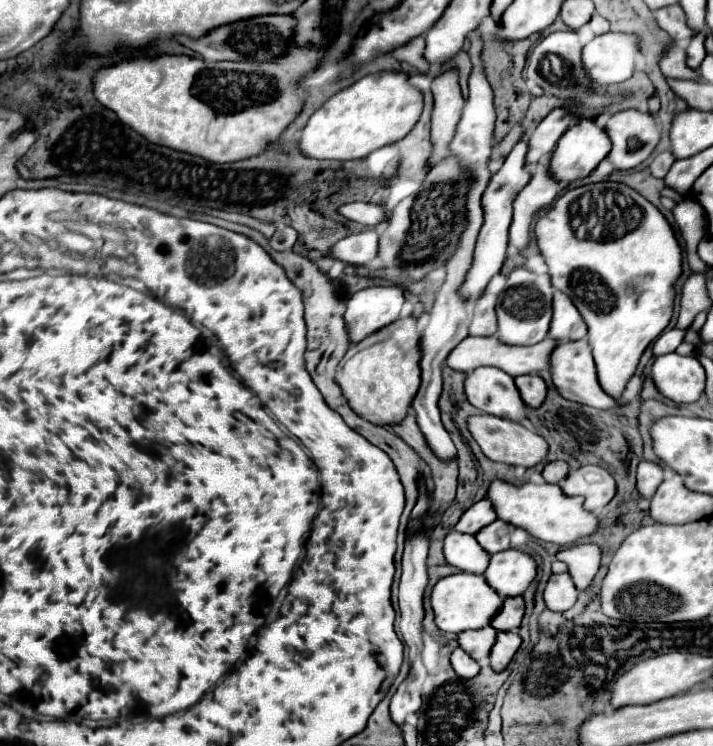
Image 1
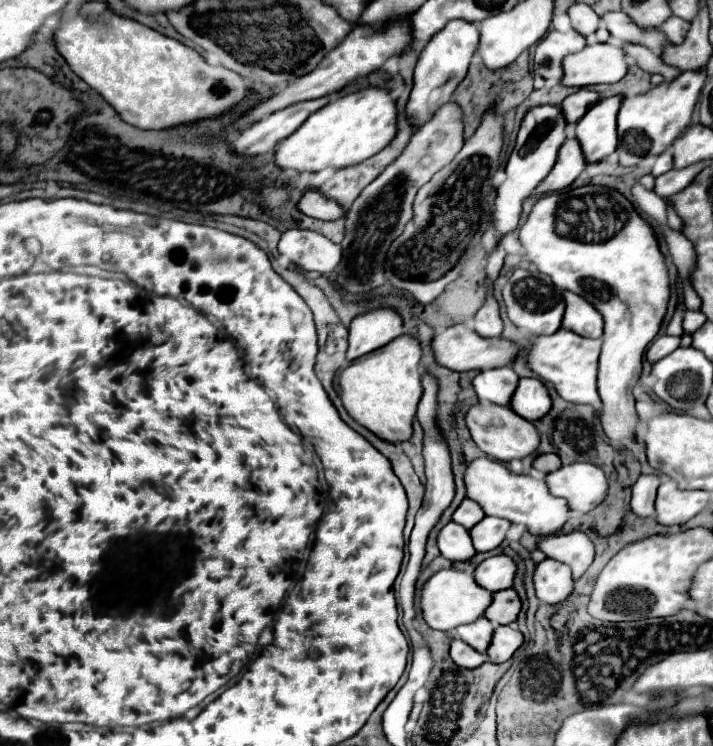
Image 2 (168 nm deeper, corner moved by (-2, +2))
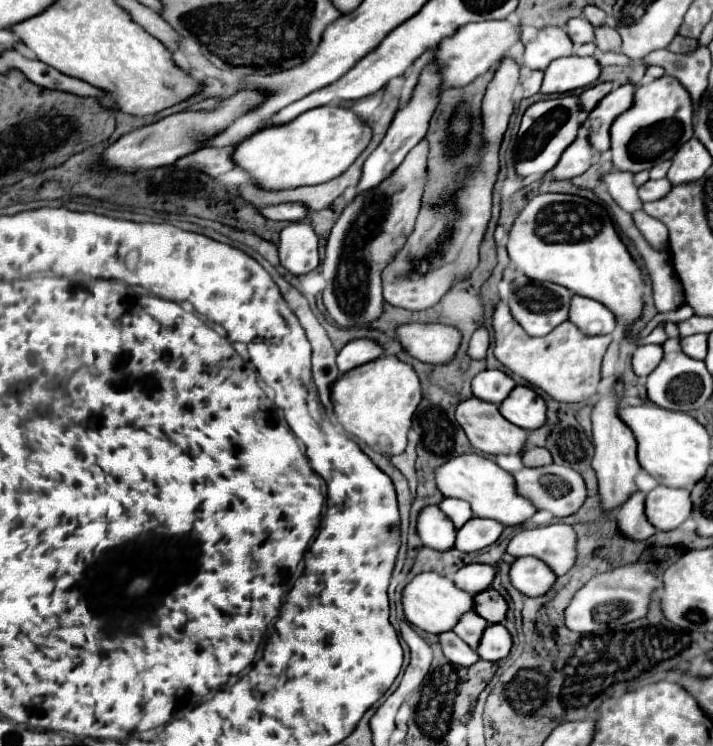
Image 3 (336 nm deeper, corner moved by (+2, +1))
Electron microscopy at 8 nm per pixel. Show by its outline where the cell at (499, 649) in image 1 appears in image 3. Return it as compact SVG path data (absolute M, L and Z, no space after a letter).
M488 624L480 640L478 656L482 660L502 660L512 648L512 636L502 624Z

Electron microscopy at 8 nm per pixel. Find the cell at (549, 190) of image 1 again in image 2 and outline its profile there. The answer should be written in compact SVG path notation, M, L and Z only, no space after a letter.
M570 127L564 145L558 151L558 159L556 159L552 171L534 189L534 195L544 195L544 193L552 193L556 189L570 187L572 181L582 173L584 167L586 167L586 161L584 161L580 143L572 135L572 127Z

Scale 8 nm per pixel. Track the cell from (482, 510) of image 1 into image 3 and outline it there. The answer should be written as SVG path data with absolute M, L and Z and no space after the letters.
M444 498L444 500L440 502L440 510L452 520L452 524L454 524L456 528L464 526L464 522L472 518L472 510L470 510L468 502L464 502L464 500Z

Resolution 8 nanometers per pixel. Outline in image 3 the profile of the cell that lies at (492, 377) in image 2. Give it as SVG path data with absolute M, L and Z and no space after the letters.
M482 370L472 380L474 396L492 404L500 404L512 392L514 386L514 380L502 370Z

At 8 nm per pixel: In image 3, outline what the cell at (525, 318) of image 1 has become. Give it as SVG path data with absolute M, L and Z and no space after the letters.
M518 276L512 282L512 290L510 290L510 296L508 296L508 306L510 306L512 316L516 318L516 322L526 330L526 334L546 336L558 324L568 320L568 310L570 310L572 296L574 294L564 286L558 286L558 284L552 284L552 282L534 282L534 280L528 280L526 276Z

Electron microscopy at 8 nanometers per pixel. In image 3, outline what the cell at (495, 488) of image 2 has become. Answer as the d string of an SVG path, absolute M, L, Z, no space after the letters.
M462 454L438 466L436 486L448 498L466 500L472 506L474 516L492 518L502 526L520 526L536 512L536 508L526 498L520 498L516 494L516 486L512 486L512 476L480 454Z

